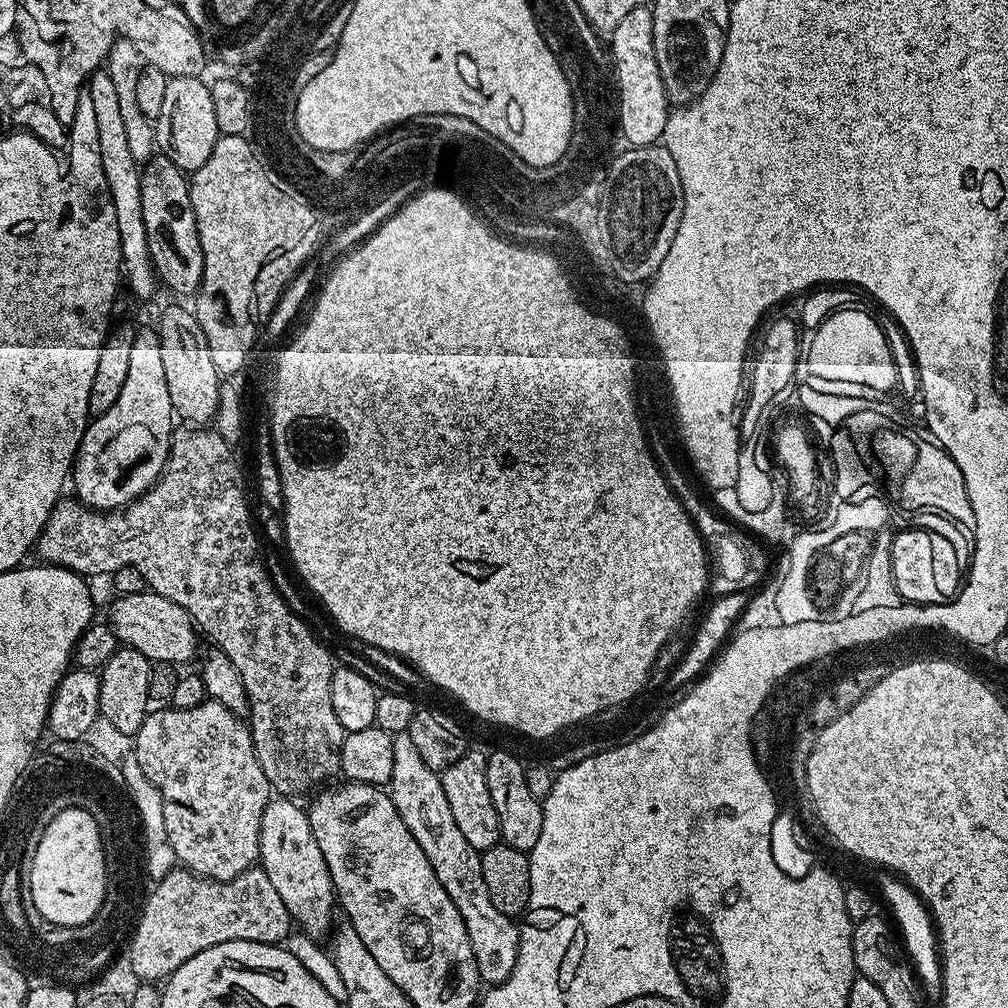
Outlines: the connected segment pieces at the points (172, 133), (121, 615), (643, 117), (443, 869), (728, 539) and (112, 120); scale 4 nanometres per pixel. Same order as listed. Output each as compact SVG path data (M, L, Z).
M174 76L169 79L162 105L162 114L154 121L156 129L156 147L159 155L170 158L174 166L178 166L185 174L191 174L210 158L210 153L214 151L214 146L220 137L218 121L214 119L214 102L210 98L210 87L207 83L203 84L200 76Z
M145 590L113 601L106 620L112 625L121 645L138 650L138 654L146 654L148 660L157 664L173 666L181 666L195 654L198 629L191 614L182 610L182 606L170 602L170 598L162 598L162 594Z
M651 7L635 8L614 26L611 67L616 72L616 88L620 91L618 109L624 116L624 130L630 132L627 143L632 146L657 143L664 135L670 115L668 95L658 74L658 58L654 58L654 18Z
M407 734L393 735L392 749L394 766L390 770L387 791L402 822L406 822L418 846L422 846L422 854L426 854L434 874L438 874L442 890L450 894L450 902L454 902L454 906L458 906L458 914L462 914L466 934L470 936L470 946L474 948L474 962L478 962L481 981L488 986L501 984L503 980L510 978L514 962L518 958L520 929L517 921L501 914L495 908L494 902L490 902L486 882L482 882L480 853L475 852L470 842L466 842L466 837L458 831L454 814L450 810L450 802L446 802L446 790L442 790L440 773L426 766L426 761L420 757L414 742L410 742Z
M672 476L667 487L671 495L680 499L680 505L688 512L688 517L692 519L692 524L698 530L704 548L708 551L710 575L707 591L713 592L712 596L717 598L739 592L748 594L759 589L763 585L760 583L764 580L764 571L768 568L768 556L760 549L759 542L761 541L759 539L756 539L757 541L748 540L749 533L741 528L739 523L728 518L723 520L718 513L711 512L707 502L699 496L699 491L695 487L684 488L684 482L685 480L680 480L680 476Z
M100 68L89 76L86 90L93 99L94 115L97 117L99 154L96 158L100 163L98 168L106 175L107 188L110 190L111 201L114 202L124 282L138 299L150 300L156 294L158 281L146 243L145 223L142 217L140 168L127 145L125 122L119 112L115 85L108 72Z

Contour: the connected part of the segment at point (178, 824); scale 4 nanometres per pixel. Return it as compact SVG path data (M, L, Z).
M210 699L190 710L175 710L171 715L150 714L145 718L134 737L136 761L164 799L166 834L177 861L207 880L229 880L257 863L262 814L273 799L273 790L266 774L262 774L262 766L258 766L249 725L241 717Z

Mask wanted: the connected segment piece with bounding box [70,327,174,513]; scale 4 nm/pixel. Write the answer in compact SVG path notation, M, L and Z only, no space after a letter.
M155 327L140 328L134 338L130 353L130 370L126 382L118 394L118 402L106 410L106 414L95 417L89 423L70 473L71 483L76 483L75 495L81 504L103 513L115 512L137 500L143 492L150 491L156 481L164 475L168 466L168 453L172 451L174 413L170 402L170 389L166 387L166 373L162 366L160 334Z

